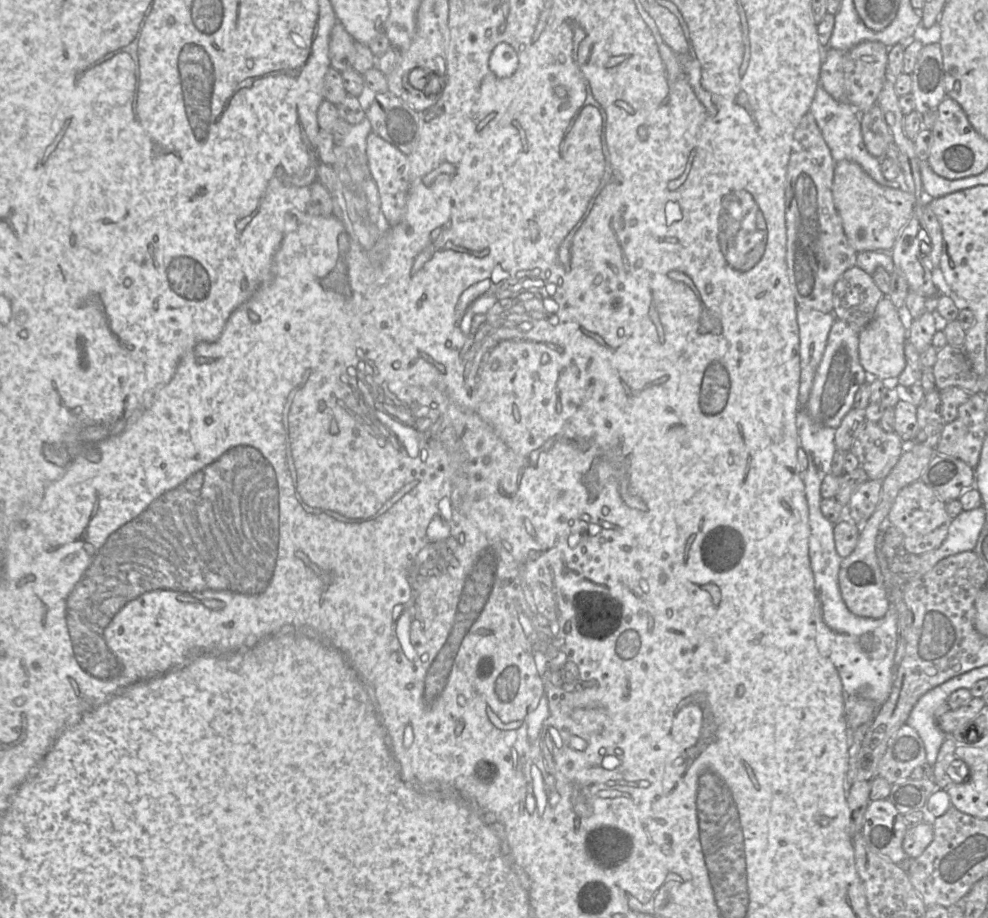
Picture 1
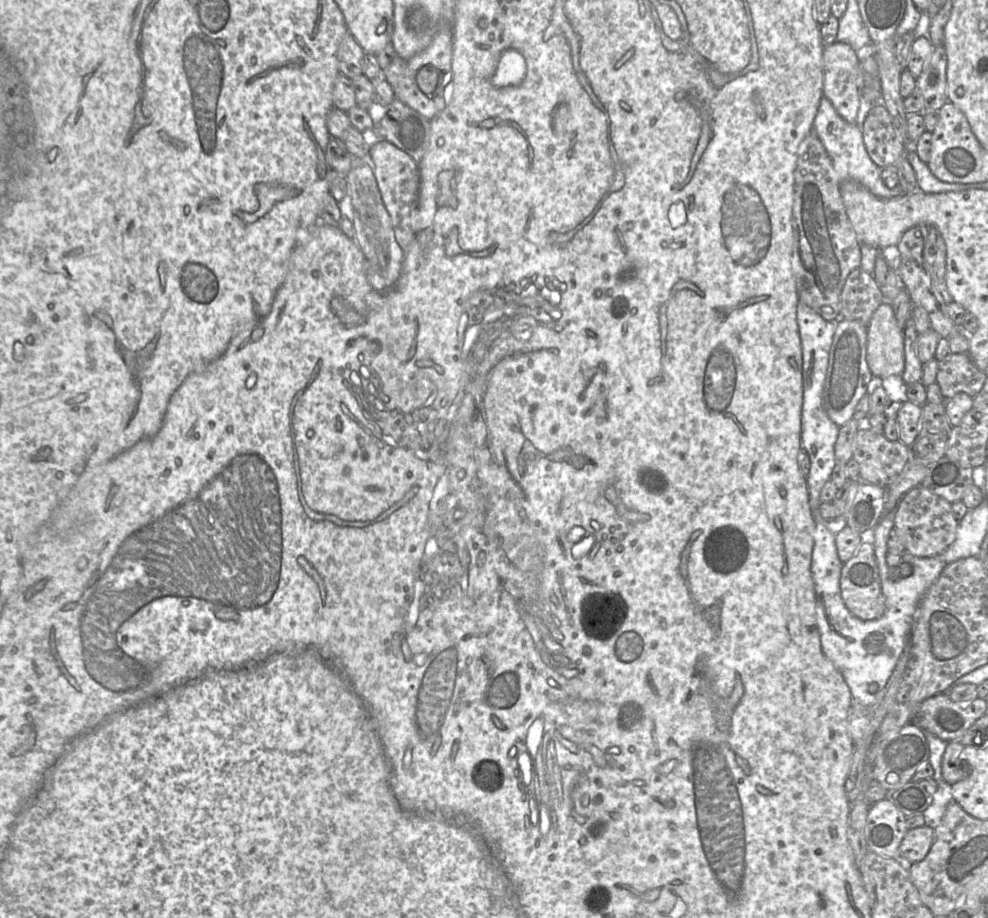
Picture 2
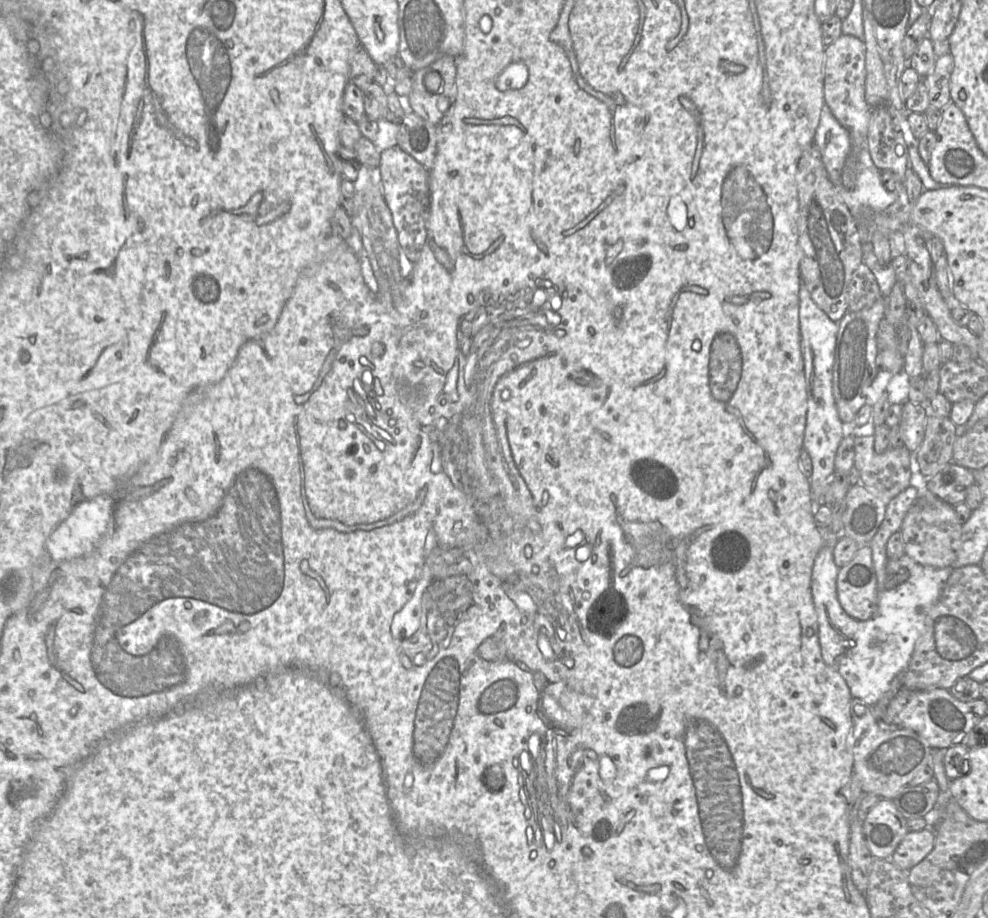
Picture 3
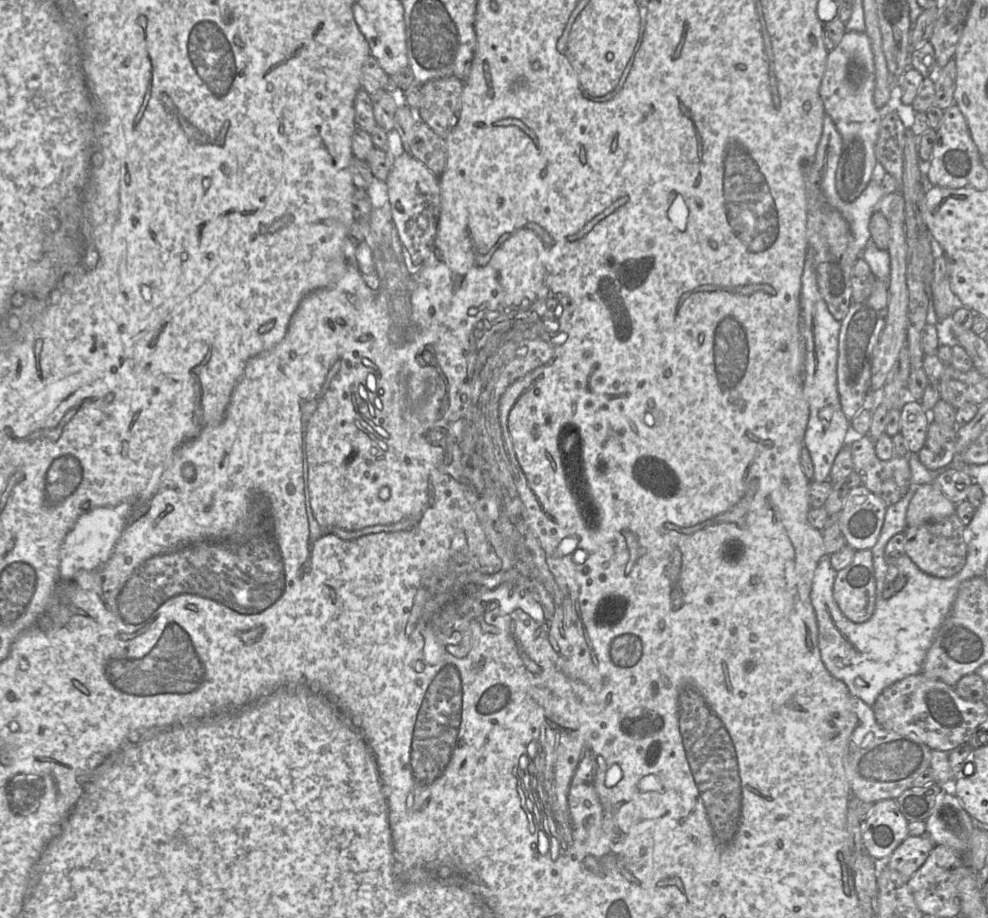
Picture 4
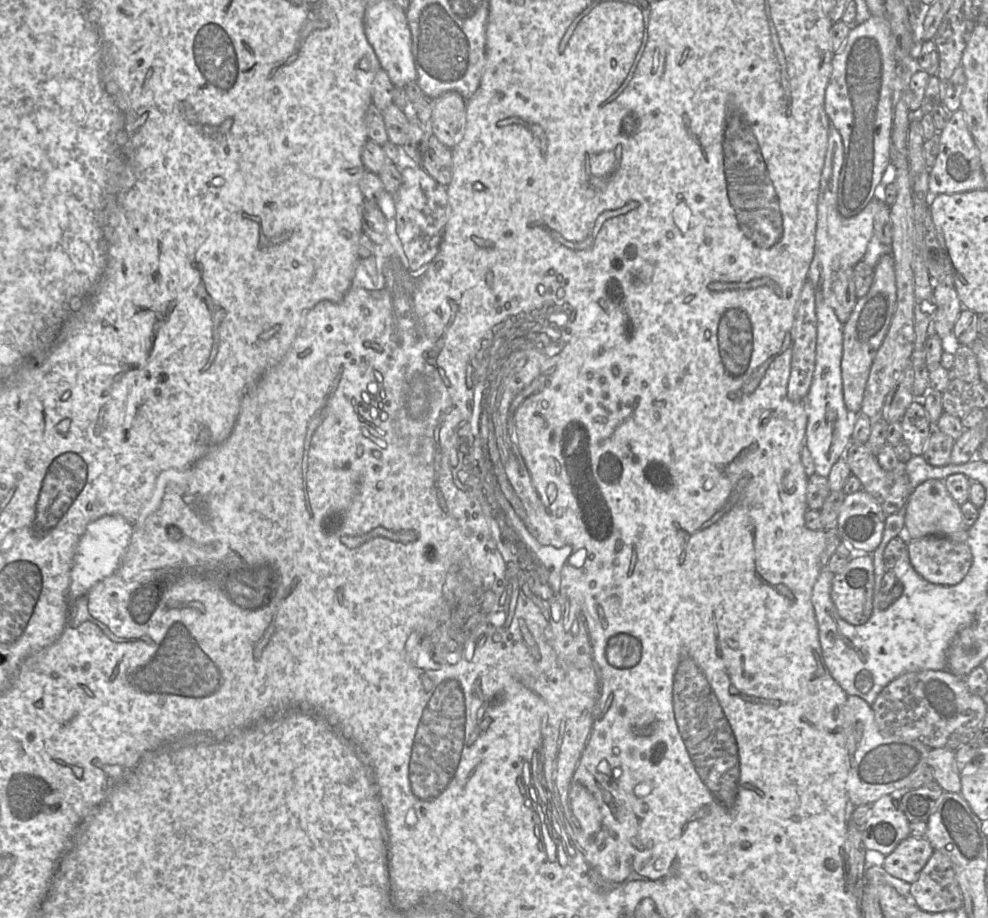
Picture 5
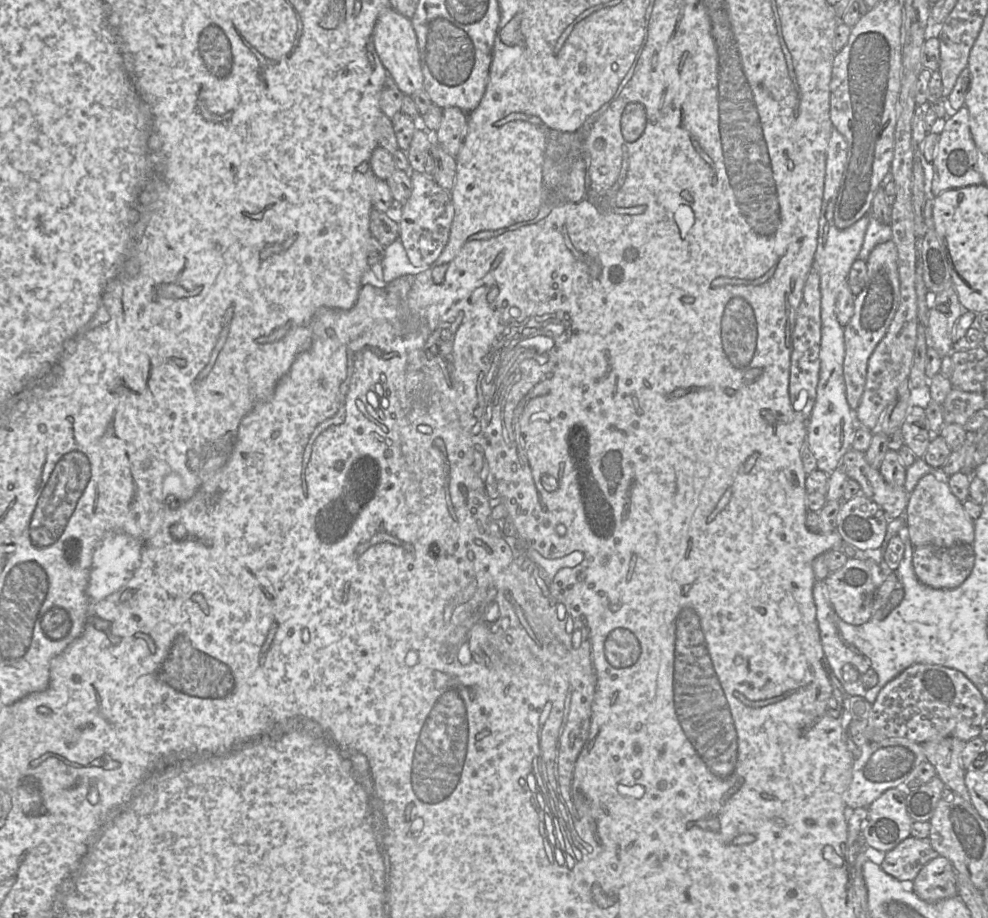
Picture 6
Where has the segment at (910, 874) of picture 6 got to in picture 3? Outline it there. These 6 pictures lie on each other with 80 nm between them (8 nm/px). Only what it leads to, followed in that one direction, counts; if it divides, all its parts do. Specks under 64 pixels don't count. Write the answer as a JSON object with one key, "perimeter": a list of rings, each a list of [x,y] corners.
{"perimeter":[[[929,828],[909,831],[891,856],[891,861],[904,871],[919,864],[934,848],[935,832]]]}

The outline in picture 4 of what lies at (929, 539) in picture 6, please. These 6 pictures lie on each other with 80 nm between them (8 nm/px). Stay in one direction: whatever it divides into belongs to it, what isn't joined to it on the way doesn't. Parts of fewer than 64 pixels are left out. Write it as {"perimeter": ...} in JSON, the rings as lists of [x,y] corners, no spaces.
{"perimeter":[[[935,483],[915,487],[907,510],[907,526],[915,527],[926,522],[942,521],[956,514],[956,505],[942,493]]]}

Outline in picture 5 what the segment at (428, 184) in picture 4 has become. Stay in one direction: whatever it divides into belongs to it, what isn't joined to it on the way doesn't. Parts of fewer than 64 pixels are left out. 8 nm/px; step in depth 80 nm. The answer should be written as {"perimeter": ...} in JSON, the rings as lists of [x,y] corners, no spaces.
{"perimeter":[[[407,166],[401,169],[402,184],[393,194],[396,217],[396,233],[402,243],[409,266],[418,270],[433,260],[439,250],[450,215],[446,187],[433,179],[422,166]]]}

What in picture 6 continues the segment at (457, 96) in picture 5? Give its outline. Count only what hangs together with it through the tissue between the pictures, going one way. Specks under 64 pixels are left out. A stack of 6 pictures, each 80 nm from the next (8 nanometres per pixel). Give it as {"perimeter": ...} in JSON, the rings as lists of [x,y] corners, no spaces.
{"perimeter":[[[457,107],[442,109],[442,119],[436,130],[438,144],[451,156],[459,153],[467,131],[468,114]]]}

